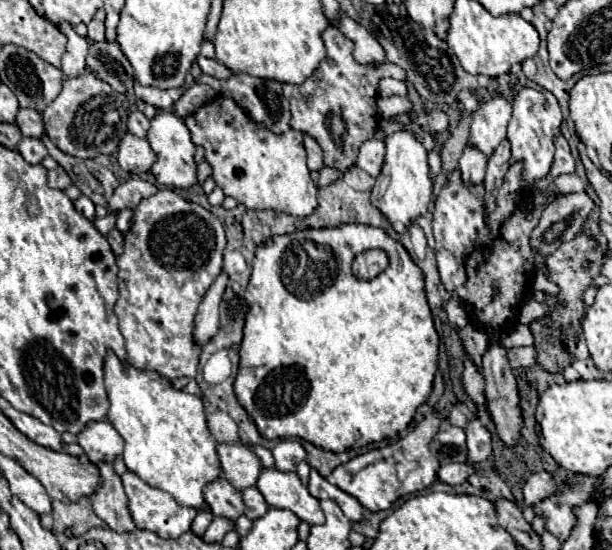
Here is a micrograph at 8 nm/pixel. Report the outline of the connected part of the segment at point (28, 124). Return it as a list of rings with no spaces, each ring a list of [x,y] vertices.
[[[22,108],[16,116],[16,124],[18,124],[22,136],[26,136],[26,138],[42,138],[42,134],[44,134],[42,116],[36,110]]]

